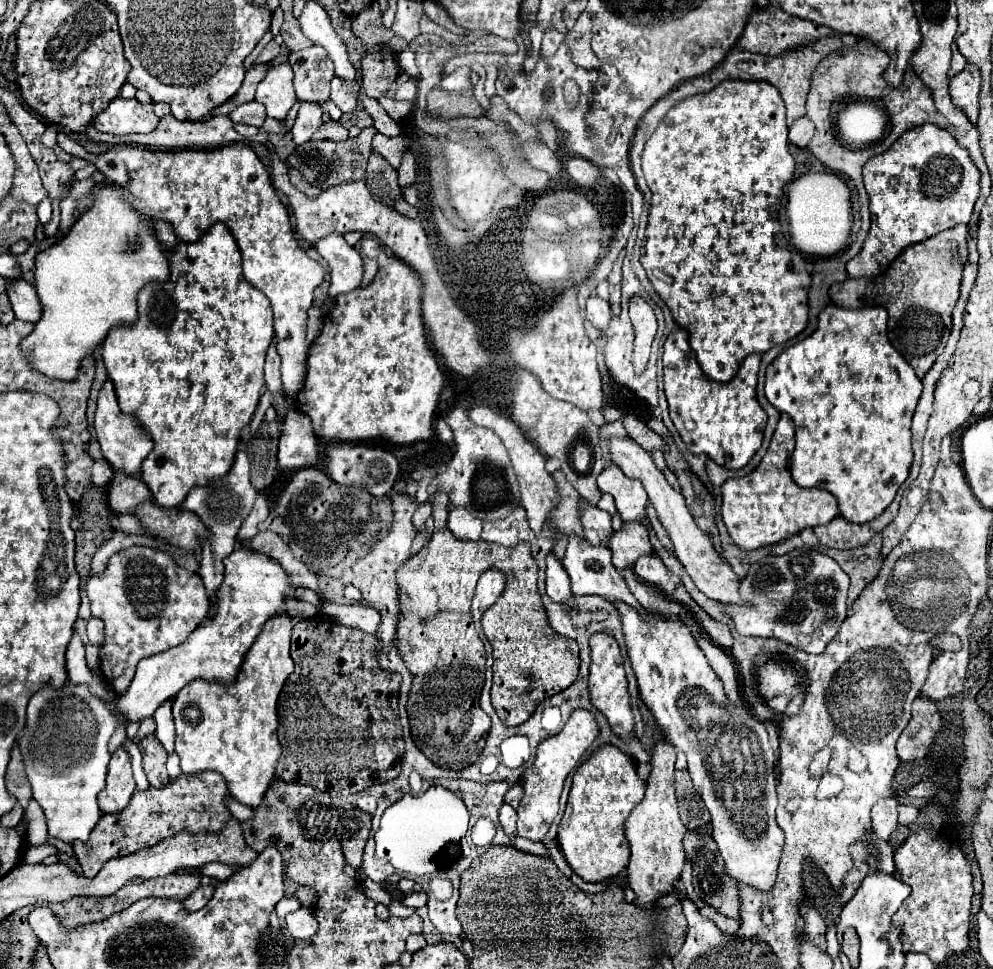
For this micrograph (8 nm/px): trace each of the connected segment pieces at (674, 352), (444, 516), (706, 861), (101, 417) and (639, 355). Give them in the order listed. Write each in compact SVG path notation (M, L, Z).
M676 329L664 343L664 391L670 405L670 417L682 435L688 449L696 455L708 455L718 465L728 469L744 467L762 445L762 433L766 427L766 411L756 399L756 383L760 369L760 355L748 355L734 379L718 383L708 379L690 347L688 333Z
M438 493L434 499L434 533L428 545L414 557L410 557L398 569L400 585L400 621L396 633L398 651L412 675L424 679L432 671L432 623L424 623L420 607L432 599L432 587L440 599L448 599L456 587L460 591L474 591L478 577L486 569L506 571L506 591L484 615L484 635L492 645L494 657L494 685L492 705L504 725L516 727L528 721L544 697L552 697L570 687L578 677L578 643L554 633L546 621L542 597L536 587L538 565L530 553L528 543L516 547L504 547L486 541L458 541L446 527L448 523L448 497Z
M688 831L684 837L684 847L686 847L686 857L688 861L694 865L694 889L698 893L698 897L706 903L712 905L718 913L736 919L740 923L740 895L738 895L738 883L736 879L732 879L726 871L724 871L724 859L718 853L716 841L712 839L712 835L698 835Z
M106 381L104 387L102 387L102 391L100 391L96 419L94 419L94 429L96 429L102 453L104 453L106 461L110 463L110 467L122 469L124 473L128 473L132 477L138 477L140 475L140 465L148 457L148 453L154 447L154 443L152 443L150 435L140 427L140 423L132 415L120 411L112 381Z
M638 295L630 297L630 321L636 329L636 341L634 341L634 371L640 375L646 369L648 357L650 357L650 347L656 335L656 315L654 309Z

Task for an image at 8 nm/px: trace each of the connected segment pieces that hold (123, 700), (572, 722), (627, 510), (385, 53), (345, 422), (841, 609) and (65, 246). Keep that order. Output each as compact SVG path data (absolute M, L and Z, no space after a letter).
M234 549L226 559L224 583L220 591L216 591L216 599L210 599L214 609L214 613L208 613L210 621L196 627L184 643L138 663L130 689L118 697L118 711L124 715L126 725L152 717L166 699L176 697L176 693L194 679L234 683L244 655L264 623L276 615L290 615L286 599L300 599L296 591L298 587L290 583L288 573L276 559L254 549Z
M576 709L558 735L544 739L538 745L536 761L524 771L522 781L520 781L524 787L524 797L520 801L520 807L516 809L518 811L516 835L518 837L526 837L530 841L542 841L544 839L550 823L558 815L558 801L560 801L560 793L562 793L562 785L564 785L566 775L578 767L580 757L594 743L598 733L600 733L600 727L598 727L594 715L586 709Z
M608 465L598 475L598 487L602 493L610 493L616 501L622 521L636 521L650 525L646 519L646 491L638 479L626 477L618 465Z
M388 49L372 51L362 59L362 89L368 97L382 97L398 77L396 57Z
M364 239L362 241L362 251L364 255L372 257L378 261L378 273L374 277L374 281L362 289L354 289L348 295L340 295L336 299L336 307L332 309L320 337L312 343L310 347L310 357L308 357L308 373L306 373L306 381L304 381L304 389L296 395L296 407L306 413L312 423L314 423L314 431L320 439L324 439L326 443L360 443L360 441L370 441L370 439L386 439L394 445L410 445L416 441L426 441L434 435L434 413L436 413L436 405L438 405L438 397L442 391L442 383L444 377L438 369L434 351L426 345L426 337L424 337L424 323L422 323L422 309L420 309L420 301L422 301L422 279L420 275L416 275L416 271L412 271L412 267L408 267L406 263L402 263L396 257L388 257L380 243L376 239Z
M810 547L794 549L788 555L782 557L762 557L756 561L744 579L740 579L740 599L748 605L736 605L728 607L732 609L728 617L734 619L734 627L740 635L752 635L752 637L776 637L782 639L806 653L822 653L830 639L838 633L842 621L846 619L846 593L848 593L848 575L840 569L836 561L832 561L828 555L822 555Z
M94 185L94 195L94 205L72 225L68 235L36 257L34 287L44 305L44 315L36 323L32 335L22 341L22 351L30 357L36 371L60 381L72 381L78 375L84 355L92 353L114 325L136 321L136 295L146 283L166 281L170 275L168 259L154 239L150 219L132 209L116 185Z

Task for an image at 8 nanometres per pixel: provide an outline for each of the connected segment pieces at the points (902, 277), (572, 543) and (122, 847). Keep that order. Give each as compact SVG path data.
M956 225L952 229L946 229L944 233L938 233L922 243L906 247L894 263L880 275L876 277L862 277L862 279L846 279L844 283L836 283L830 287L830 299L838 307L884 307L888 311L888 337L890 343L896 347L896 351L912 365L918 377L924 377L936 357L944 351L946 341L948 341L948 329L952 327L952 309L958 301L960 295L960 279L962 279L962 269L964 263L968 261L968 249L966 249L966 235L968 235L968 225Z
M576 535L568 537L568 549L566 549L566 557L564 557L564 569L570 575L572 581L572 593L574 595L598 595L610 603L628 603L630 607L634 607L636 611L640 611L640 615L648 615L646 609L634 599L634 595L628 591L628 585L624 583L622 575L614 569L612 565L612 553L608 547L592 547L590 543L578 539Z
M204 771L196 775L180 775L178 779L170 781L166 787L156 789L150 787L148 791L134 791L128 807L116 815L102 815L98 825L92 829L90 839L86 843L76 841L74 853L84 869L86 877L96 877L100 867L114 857L130 855L140 849L148 849L180 831L188 831L192 835L198 833L220 833L226 821L232 819L226 799L230 791L226 781L216 771Z

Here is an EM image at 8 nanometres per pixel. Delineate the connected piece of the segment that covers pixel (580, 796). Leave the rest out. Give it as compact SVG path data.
M602 745L588 761L580 763L556 837L560 851L578 877L600 883L616 877L628 865L630 845L624 835L624 823L642 801L644 789L646 783L638 777L634 761L614 745Z

